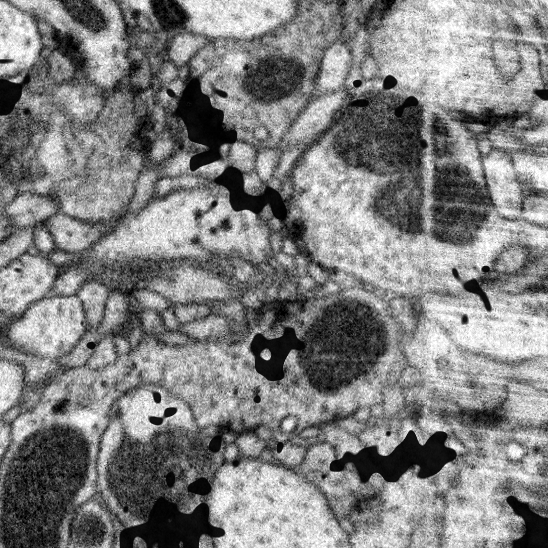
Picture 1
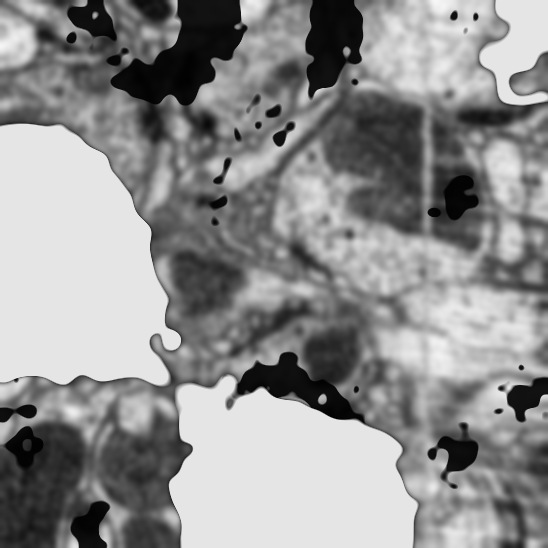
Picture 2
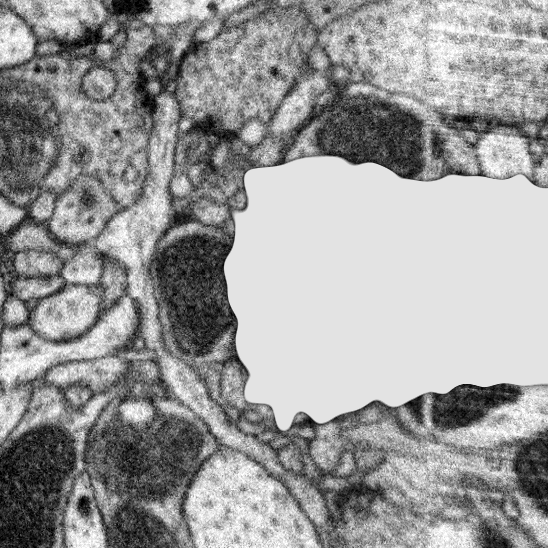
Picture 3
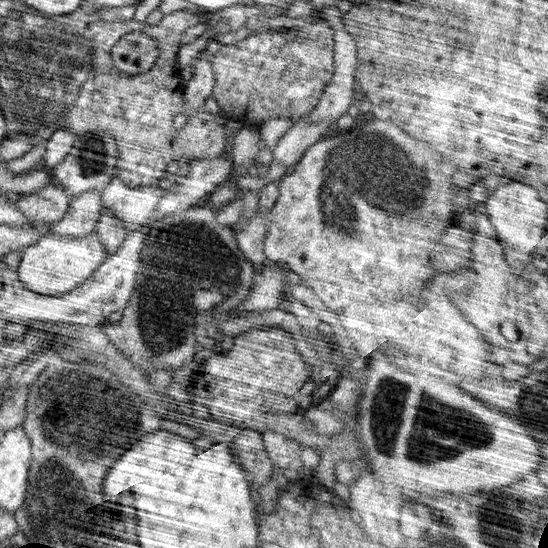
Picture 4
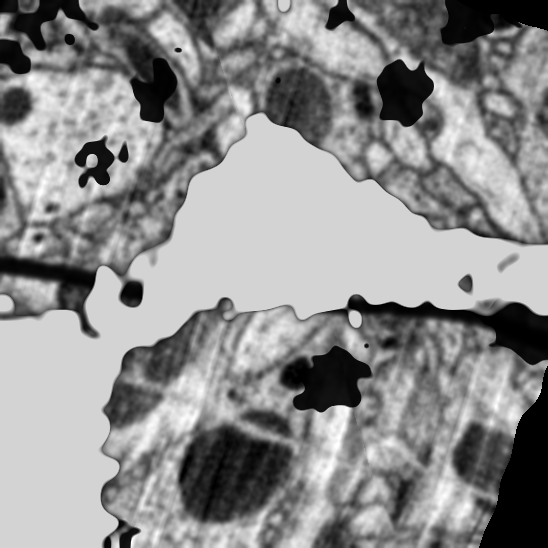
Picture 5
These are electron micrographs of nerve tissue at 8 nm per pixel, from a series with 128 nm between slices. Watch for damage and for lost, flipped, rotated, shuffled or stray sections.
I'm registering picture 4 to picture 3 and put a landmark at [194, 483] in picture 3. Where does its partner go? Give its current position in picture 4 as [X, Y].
[132, 465]

